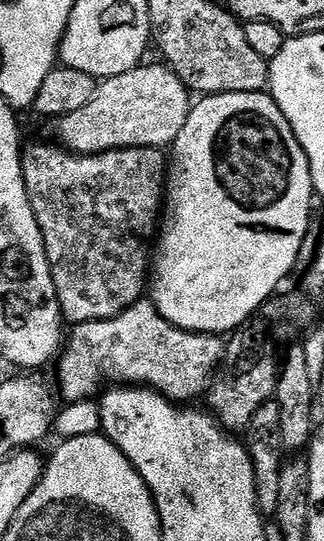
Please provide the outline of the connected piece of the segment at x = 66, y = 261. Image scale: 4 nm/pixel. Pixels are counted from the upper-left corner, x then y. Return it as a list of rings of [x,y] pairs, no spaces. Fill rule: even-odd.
[[[59,143],[32,144],[23,149],[22,163],[24,166],[24,181],[28,197],[32,203],[34,214],[38,218],[38,226],[42,230],[42,238],[46,246],[48,261],[52,267],[54,286],[60,303],[60,314],[69,325],[75,326],[82,322],[94,322],[114,318],[122,314],[130,306],[138,303],[146,292],[150,280],[150,257],[153,255],[154,237],[162,220],[162,209],[166,203],[166,156],[159,148],[114,148],[110,152],[97,152],[95,156],[82,156],[69,152]]]

